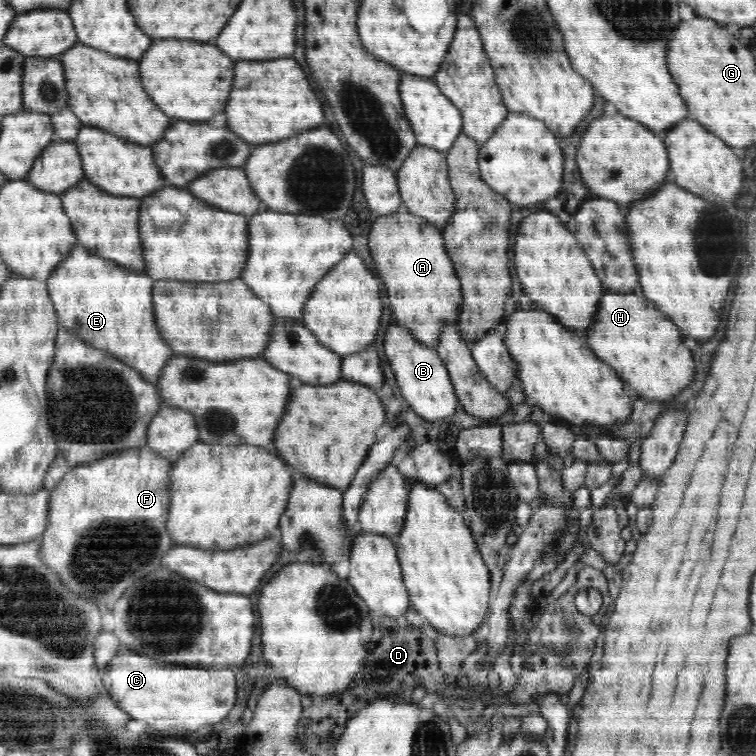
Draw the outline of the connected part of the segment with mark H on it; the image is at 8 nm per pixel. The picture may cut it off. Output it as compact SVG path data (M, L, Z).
M606 290L600 303L596 324L593 324L586 332L588 347L594 351L596 357L600 357L610 365L618 376L629 384L630 388L634 388L641 398L650 403L659 404L664 400L673 400L679 396L679 393L692 383L692 378L696 375L692 352L688 348L684 350L684 335L681 333L681 328L672 320L666 320L664 314L652 306L652 301L640 296L639 292L621 294Z

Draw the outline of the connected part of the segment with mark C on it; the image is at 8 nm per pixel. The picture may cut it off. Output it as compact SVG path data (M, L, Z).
M118 652L102 678L116 696L120 708L133 720L148 724L149 732L168 734L177 732L198 732L208 730L224 721L236 702L236 676L228 668L174 666L158 664L138 653Z

